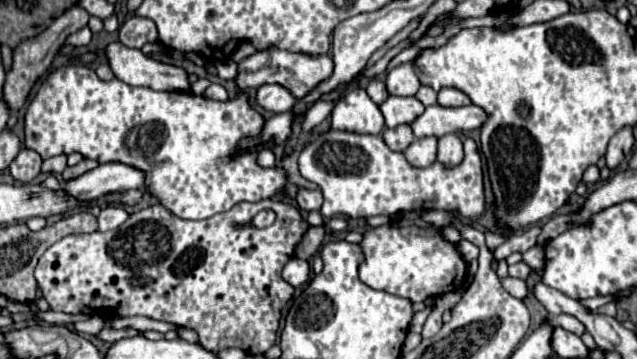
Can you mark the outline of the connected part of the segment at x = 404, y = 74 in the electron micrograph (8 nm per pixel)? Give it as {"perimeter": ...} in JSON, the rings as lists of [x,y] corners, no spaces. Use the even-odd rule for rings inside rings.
{"perimeter":[[[406,62],[390,70],[386,76],[386,88],[392,96],[414,96],[420,88],[420,80],[414,72],[414,64]]]}

